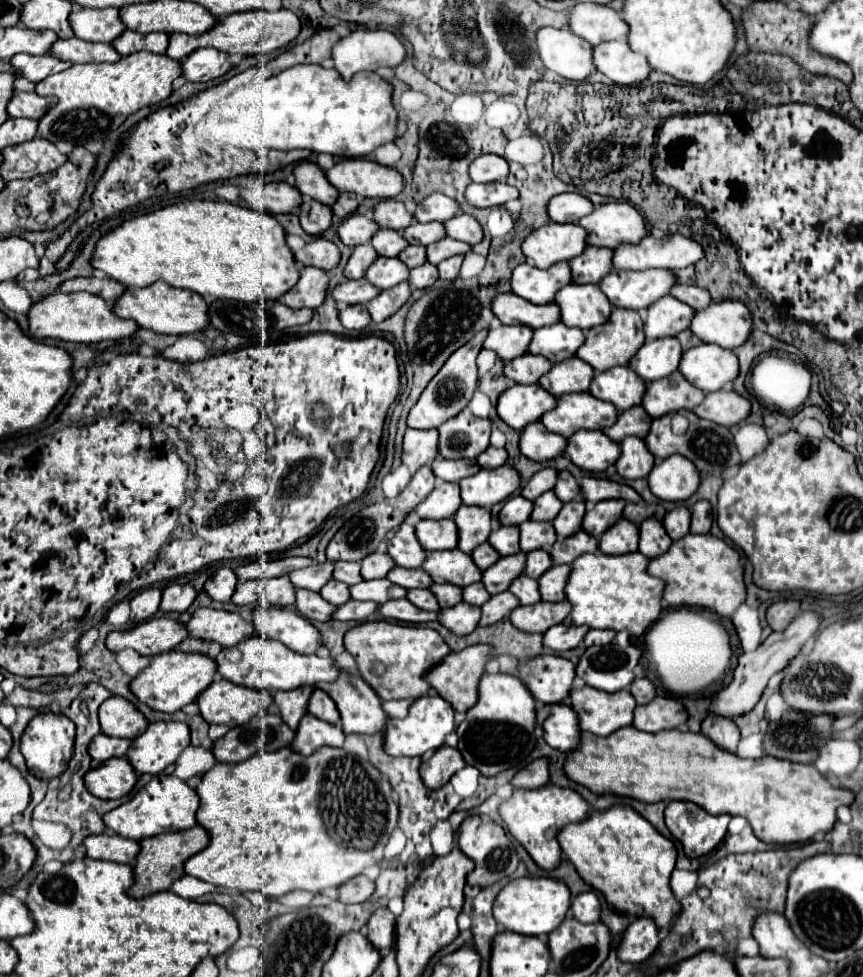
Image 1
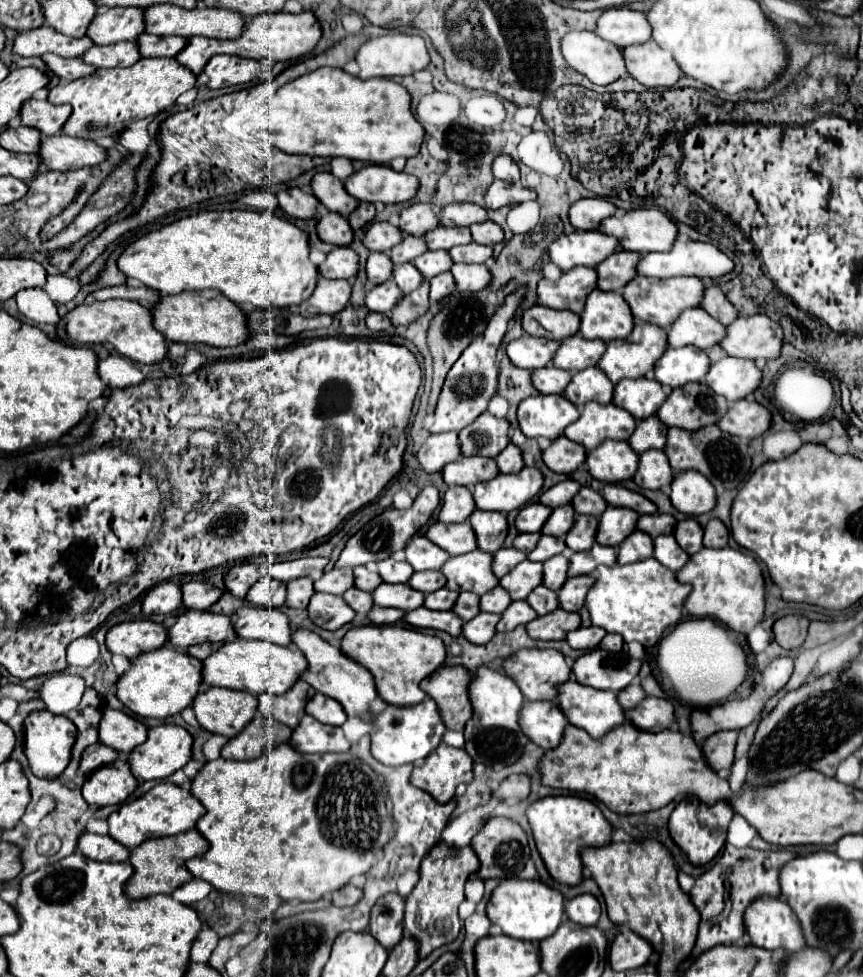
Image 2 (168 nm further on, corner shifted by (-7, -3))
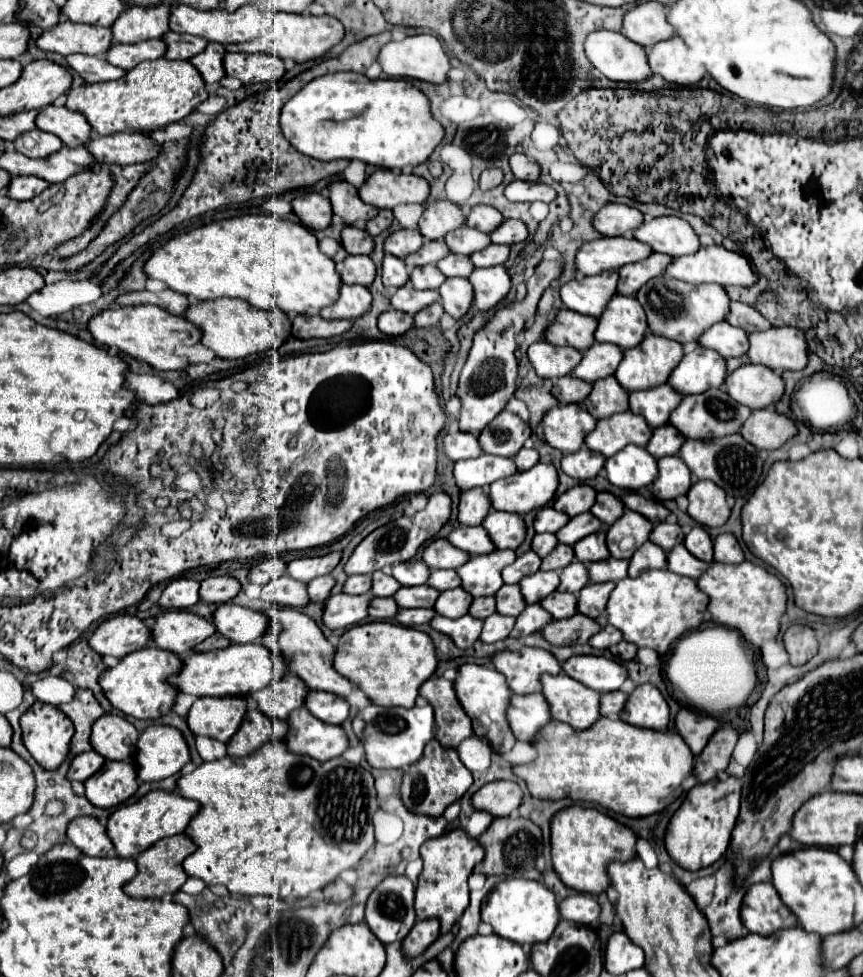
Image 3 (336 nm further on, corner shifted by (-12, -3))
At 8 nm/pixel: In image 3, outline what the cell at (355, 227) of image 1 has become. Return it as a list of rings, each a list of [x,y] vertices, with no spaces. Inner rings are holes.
[[[401,229],[387,237],[385,251],[403,259],[413,251],[419,251],[421,245],[423,245],[423,235],[417,229]]]

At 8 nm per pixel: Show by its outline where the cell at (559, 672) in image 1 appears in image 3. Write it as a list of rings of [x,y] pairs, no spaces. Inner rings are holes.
[[[523,647],[519,651],[497,651],[491,661],[495,669],[505,675],[513,693],[539,693],[539,677],[543,673],[561,673],[557,659],[549,655],[549,651],[535,647]]]

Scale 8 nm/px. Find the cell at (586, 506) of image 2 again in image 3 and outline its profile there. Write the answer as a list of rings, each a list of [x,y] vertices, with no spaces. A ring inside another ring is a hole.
[[[605,491],[605,493],[597,493],[597,501],[595,501],[591,513],[597,519],[601,519],[603,523],[613,525],[613,521],[617,521],[625,513],[625,505],[619,497]]]

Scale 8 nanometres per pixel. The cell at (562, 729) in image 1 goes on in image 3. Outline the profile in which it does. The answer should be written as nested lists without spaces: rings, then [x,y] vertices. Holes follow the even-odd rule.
[[[541,693],[513,695],[507,707],[507,721],[517,741],[533,741],[533,735],[551,721],[549,705]]]

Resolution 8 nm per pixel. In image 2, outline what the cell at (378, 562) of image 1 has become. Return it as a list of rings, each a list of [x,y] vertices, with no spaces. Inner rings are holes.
[[[384,559],[378,563],[378,573],[386,583],[408,583],[408,579],[414,571],[406,561]]]

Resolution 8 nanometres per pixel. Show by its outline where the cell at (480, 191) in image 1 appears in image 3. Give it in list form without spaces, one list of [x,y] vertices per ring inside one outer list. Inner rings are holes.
[[[513,181],[505,189],[505,197],[509,201],[543,201],[551,203],[557,199],[557,191],[545,183],[529,183],[529,181]]]

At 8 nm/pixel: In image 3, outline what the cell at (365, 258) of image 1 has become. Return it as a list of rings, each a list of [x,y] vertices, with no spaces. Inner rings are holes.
[[[387,253],[383,259],[383,285],[403,287],[407,281],[409,281],[409,271],[405,269],[405,261]]]

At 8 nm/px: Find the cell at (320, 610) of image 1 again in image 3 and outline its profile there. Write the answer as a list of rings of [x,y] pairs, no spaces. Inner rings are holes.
[[[339,593],[339,595],[331,595],[325,601],[325,613],[323,613],[323,621],[329,629],[347,629],[351,625],[361,623],[369,613],[369,603],[373,599],[373,593],[365,593],[365,595],[347,595],[347,593]]]

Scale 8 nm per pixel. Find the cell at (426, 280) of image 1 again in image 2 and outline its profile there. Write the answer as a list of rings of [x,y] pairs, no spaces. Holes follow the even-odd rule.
[[[446,271],[442,275],[436,275],[430,279],[430,299],[432,301],[440,301],[446,295],[450,295],[454,291],[454,279],[452,273]]]

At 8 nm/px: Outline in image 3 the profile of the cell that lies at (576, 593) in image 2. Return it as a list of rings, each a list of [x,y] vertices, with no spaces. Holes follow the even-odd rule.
[[[589,583],[589,587],[585,587],[585,591],[579,593],[579,603],[577,603],[579,613],[597,619],[605,611],[613,587],[615,587],[613,583]]]

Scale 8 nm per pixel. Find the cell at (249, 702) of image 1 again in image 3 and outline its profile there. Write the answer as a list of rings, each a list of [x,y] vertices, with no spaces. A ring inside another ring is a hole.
[[[199,697],[189,709],[187,725],[193,735],[205,735],[227,743],[245,717],[245,701],[241,697]]]

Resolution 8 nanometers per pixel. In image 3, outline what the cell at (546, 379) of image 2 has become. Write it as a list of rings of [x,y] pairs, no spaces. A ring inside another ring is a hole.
[[[567,375],[567,377],[561,377],[561,379],[557,381],[557,385],[553,387],[553,395],[555,395],[555,399],[557,399],[559,403],[563,403],[563,405],[583,403],[583,399],[589,395],[591,389],[593,389],[593,387],[591,387],[589,383],[577,379],[577,377]]]

